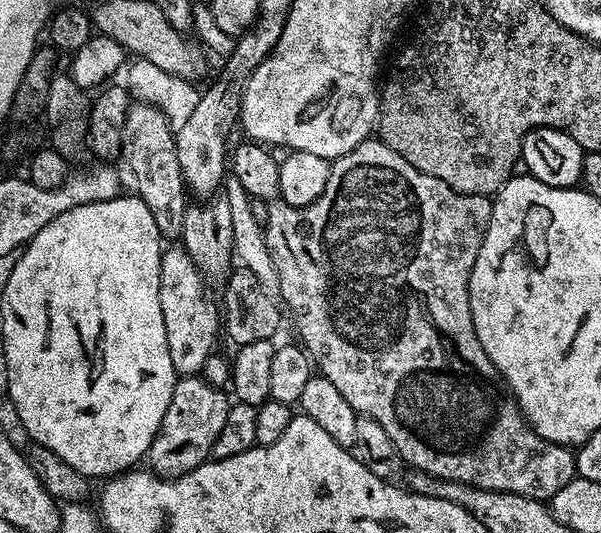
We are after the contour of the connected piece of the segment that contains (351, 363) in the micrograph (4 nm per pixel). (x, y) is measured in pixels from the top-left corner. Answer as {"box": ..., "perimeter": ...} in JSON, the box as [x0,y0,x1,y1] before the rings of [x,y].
{"box":[228,137,576,501],"perimeter":[[[377,137],[365,139],[356,149],[352,149],[347,155],[341,155],[333,160],[331,170],[334,179],[328,177],[330,191],[326,193],[326,207],[330,207],[330,199],[334,199],[334,267],[330,267],[330,251],[322,247],[322,227],[302,227],[302,215],[298,215],[298,207],[288,205],[278,193],[278,168],[276,159],[269,155],[267,148],[257,141],[245,141],[238,148],[233,148],[228,159],[229,174],[244,185],[244,189],[255,199],[269,201],[268,217],[264,224],[266,232],[266,244],[272,253],[272,261],[276,265],[276,273],[280,277],[280,299],[285,310],[294,318],[294,327],[298,330],[297,338],[306,354],[316,364],[317,370],[340,393],[348,400],[348,405],[357,411],[359,416],[366,416],[376,421],[377,424],[388,433],[392,445],[398,451],[398,456],[403,464],[416,471],[423,471],[432,477],[451,479],[457,483],[463,483],[469,487],[484,491],[503,491],[504,493],[516,493],[529,499],[548,501],[568,481],[576,478],[576,455],[569,447],[561,447],[559,443],[549,443],[542,436],[535,433],[530,427],[530,422],[523,417],[522,410],[514,396],[500,382],[498,370],[492,365],[488,353],[480,345],[476,337],[476,329],[472,325],[472,309],[470,308],[470,278],[472,269],[476,265],[476,257],[480,253],[480,245],[484,241],[484,233],[490,224],[491,200],[484,195],[461,195],[454,191],[440,177],[428,177],[428,173],[420,173],[416,165],[408,165],[396,149],[388,149],[382,140]]]}

